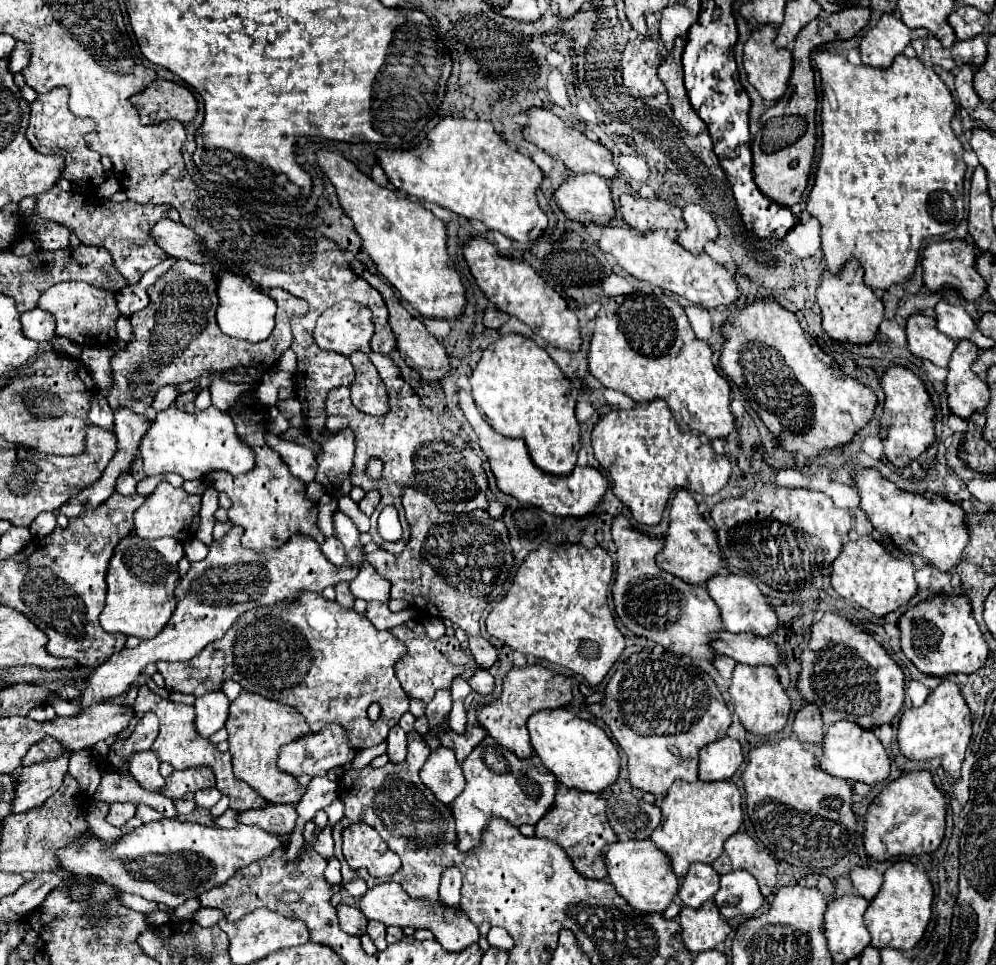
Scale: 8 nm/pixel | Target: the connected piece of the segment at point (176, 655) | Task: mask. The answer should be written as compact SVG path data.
M233 526L233 530L225 538L213 542L205 560L191 564L191 570L183 580L179 580L175 588L177 608L155 638L141 642L137 648L115 652L111 660L89 674L85 686L81 688L81 708L89 708L109 698L127 694L137 676L151 662L185 662L195 658L207 644L223 638L231 624L247 610L275 602L295 602L301 590L321 594L327 586L337 586L339 582L353 580L359 574L359 568L355 564L331 564L323 556L321 546L311 536L307 538L297 534L289 542L285 542L283 548L255 552L241 546L241 532L241 526Z

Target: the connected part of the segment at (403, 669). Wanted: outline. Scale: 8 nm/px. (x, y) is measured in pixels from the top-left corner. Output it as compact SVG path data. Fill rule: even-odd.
M415 622L411 626L403 624L389 632L393 632L407 646L405 660L397 662L397 678L409 698L429 704L437 690L441 690L441 688L449 690L451 682L457 676L469 680L473 676L473 672L477 670L477 666L473 664L473 656L469 656L469 652L465 652L461 648L461 642L455 636L443 636L439 640L429 640L429 636L425 636L425 628L421 628L419 622Z

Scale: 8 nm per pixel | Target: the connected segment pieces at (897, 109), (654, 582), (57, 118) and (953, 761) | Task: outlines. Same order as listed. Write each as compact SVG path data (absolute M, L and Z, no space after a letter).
M831 52L817 54L815 62L821 72L821 88L823 88L823 114L821 114L823 116L823 150L821 150L815 184L813 184L813 190L807 200L807 212L821 222L823 254L825 254L831 274L839 274L849 258L857 258L861 262L861 266L865 268L867 286L871 290L889 290L893 284L903 284L909 280L909 276L913 274L913 270L917 266L921 246L929 236L943 236L943 234L951 232L955 226L959 226L959 222L965 216L963 180L965 180L967 164L963 162L963 146L951 130L951 118L955 116L957 106L955 106L951 90L945 86L945 82L937 76L937 72L933 68L925 68L919 58L897 56L893 66L887 70L877 70L877 68L869 68L869 66L853 66L845 56L831 54Z
M625 516L613 520L613 542L617 546L617 574L613 584L613 600L619 620L637 636L649 638L673 650L679 656L701 658L713 662L715 650L711 648L709 634L721 632L721 612L705 586L685 584L677 576L661 570L655 556L663 550L663 540L647 536L631 528Z
M55 88L53 92L47 92L45 96L37 96L31 104L31 120L27 128L27 140L31 140L31 146L37 148L41 154L59 154L65 158L65 172L63 178L67 178L71 184L77 186L99 186L105 180L105 170L101 164L101 156L87 148L85 134L95 130L95 122L89 118L79 118L69 112L67 108L67 92L65 88Z
M945 680L931 692L927 702L921 708L913 708L903 712L899 722L899 734L897 742L901 748L901 754L909 760L931 760L939 758L941 766L955 778L961 778L961 764L965 760L965 750L971 742L973 734L973 722L967 702L961 696L961 690L955 682Z

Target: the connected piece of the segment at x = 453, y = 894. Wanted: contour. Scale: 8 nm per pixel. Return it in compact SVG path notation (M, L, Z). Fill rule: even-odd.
M449 866L441 874L441 888L439 888L439 898L447 906L459 906L459 890L461 890L461 870L457 866Z

